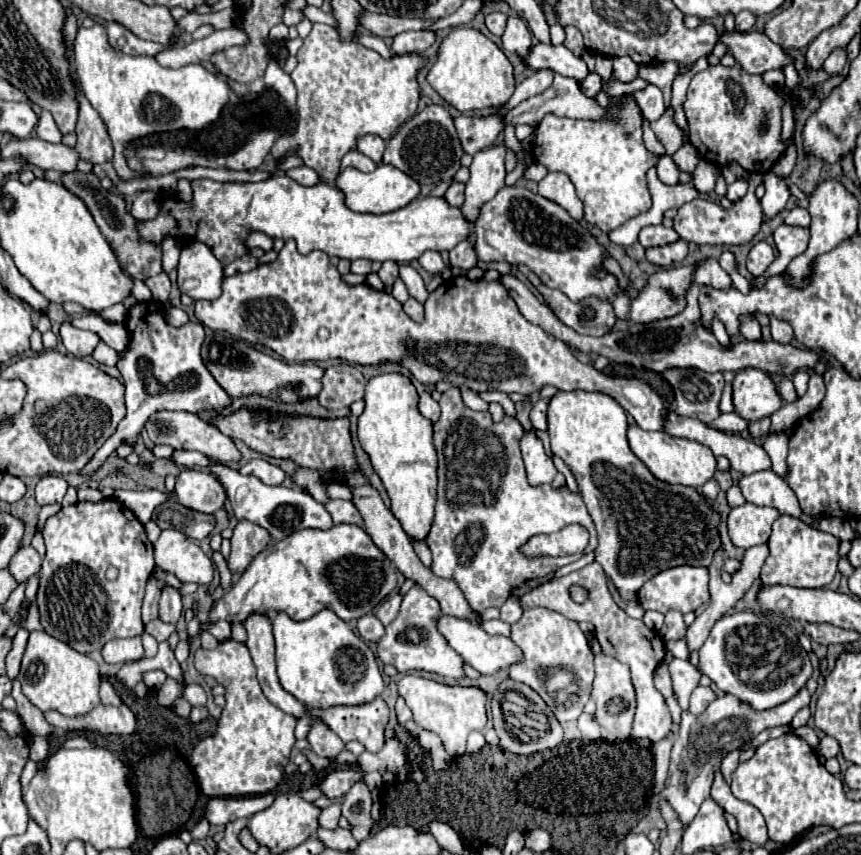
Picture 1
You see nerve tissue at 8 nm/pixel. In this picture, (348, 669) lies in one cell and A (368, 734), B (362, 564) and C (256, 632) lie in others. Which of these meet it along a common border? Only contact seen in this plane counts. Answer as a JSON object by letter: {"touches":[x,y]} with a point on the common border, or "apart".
{"A":{"touches":[345,705]},"B":{"touches":[312,615]},"C":{"touches":[276,671]}}

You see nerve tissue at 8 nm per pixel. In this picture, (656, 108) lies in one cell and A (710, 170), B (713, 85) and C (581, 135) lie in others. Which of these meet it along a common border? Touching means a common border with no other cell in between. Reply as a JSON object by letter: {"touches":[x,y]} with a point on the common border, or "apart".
{"A":"apart","B":"apart","C":{"touches":[637,103]}}

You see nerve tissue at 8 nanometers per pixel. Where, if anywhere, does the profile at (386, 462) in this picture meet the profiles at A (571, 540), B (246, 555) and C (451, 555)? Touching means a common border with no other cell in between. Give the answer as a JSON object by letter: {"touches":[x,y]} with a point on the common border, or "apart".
{"A":"apart","B":"apart","C":{"touches":[437,480]}}

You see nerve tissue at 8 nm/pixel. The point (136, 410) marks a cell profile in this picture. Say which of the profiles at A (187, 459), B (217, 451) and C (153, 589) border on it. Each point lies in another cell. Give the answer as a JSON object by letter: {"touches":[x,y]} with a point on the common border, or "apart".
{"A":"apart","B":{"touches":[169,409]},"C":"apart"}

